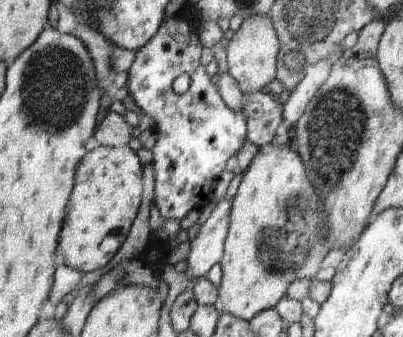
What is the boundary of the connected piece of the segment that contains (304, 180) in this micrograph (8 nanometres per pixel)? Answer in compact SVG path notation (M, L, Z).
M287 143L281 146L268 144L267 146L260 148L259 152L251 160L246 173L244 173L241 179L238 190L231 201L230 211L229 228L225 239L223 256L219 261L222 269L222 280L220 287L218 288L218 301L222 307L221 313L231 313L237 318L250 321L257 313L270 308L275 308L276 304L286 295L286 292L288 291L287 287L294 280L303 280L304 278L312 280L316 273L320 271L322 268L322 260L331 250L331 241L327 236L329 229L327 228L327 217L325 216L326 210L322 196L316 191L314 184L310 181L295 146L291 147L291 144Z

